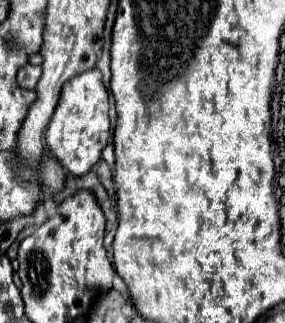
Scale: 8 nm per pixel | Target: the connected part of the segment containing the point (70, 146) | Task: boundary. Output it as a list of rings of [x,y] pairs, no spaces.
[[[97,68],[81,72],[63,84],[59,104],[45,130],[45,144],[67,172],[83,176],[99,162],[101,150],[109,142],[109,108],[109,92]]]

